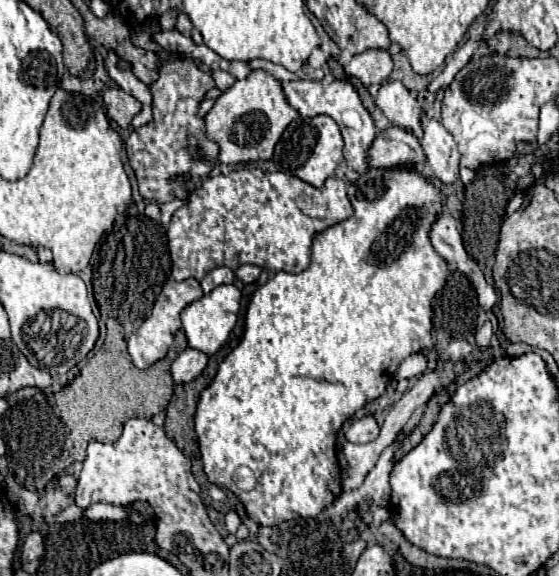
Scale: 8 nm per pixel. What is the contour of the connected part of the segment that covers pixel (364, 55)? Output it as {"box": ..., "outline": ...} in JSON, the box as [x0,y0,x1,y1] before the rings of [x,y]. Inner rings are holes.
{"box":[344,48,392,86],"outline":[[[370,48],[352,56],[352,60],[344,66],[344,70],[348,76],[360,78],[364,86],[382,84],[388,80],[392,72],[392,56],[388,54],[388,50]]]}

